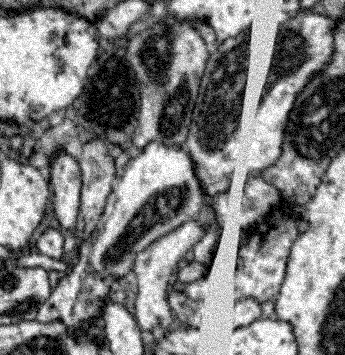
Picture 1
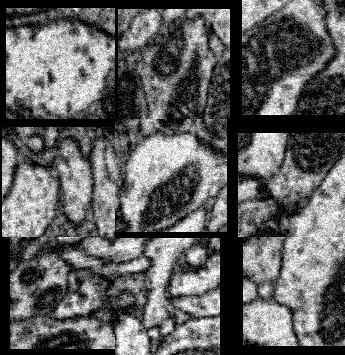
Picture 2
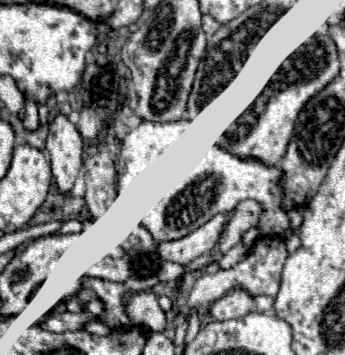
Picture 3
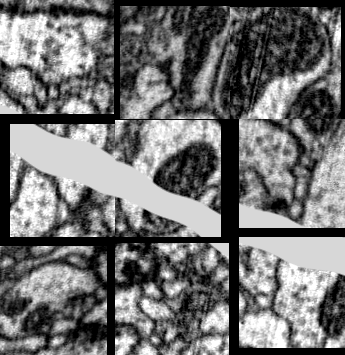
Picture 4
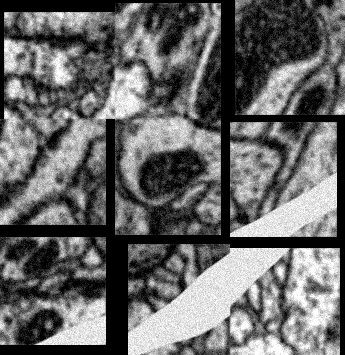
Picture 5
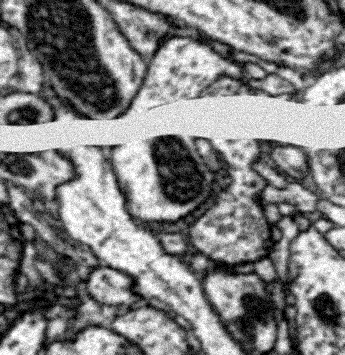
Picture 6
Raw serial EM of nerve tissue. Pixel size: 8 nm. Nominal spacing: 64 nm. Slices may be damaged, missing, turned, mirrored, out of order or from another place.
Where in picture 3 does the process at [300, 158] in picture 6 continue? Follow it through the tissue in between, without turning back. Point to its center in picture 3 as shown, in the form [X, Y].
[235, 304]

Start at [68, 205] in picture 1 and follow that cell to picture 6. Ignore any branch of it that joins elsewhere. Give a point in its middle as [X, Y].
[107, 284]

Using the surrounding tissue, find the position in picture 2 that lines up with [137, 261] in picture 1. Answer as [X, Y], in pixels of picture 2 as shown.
[142, 262]

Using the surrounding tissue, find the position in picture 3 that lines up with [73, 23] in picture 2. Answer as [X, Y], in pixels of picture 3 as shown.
[51, 0]

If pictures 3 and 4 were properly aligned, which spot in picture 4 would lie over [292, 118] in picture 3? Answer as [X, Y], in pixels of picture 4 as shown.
[285, 103]

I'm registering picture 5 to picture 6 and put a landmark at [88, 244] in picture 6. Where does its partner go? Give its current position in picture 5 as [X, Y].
[104, 97]

